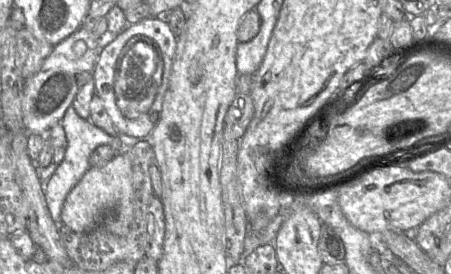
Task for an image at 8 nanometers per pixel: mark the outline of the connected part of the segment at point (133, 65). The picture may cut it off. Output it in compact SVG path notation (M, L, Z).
M149 16L101 41L92 78L118 136L145 139L157 125L168 88L177 37L165 17Z

